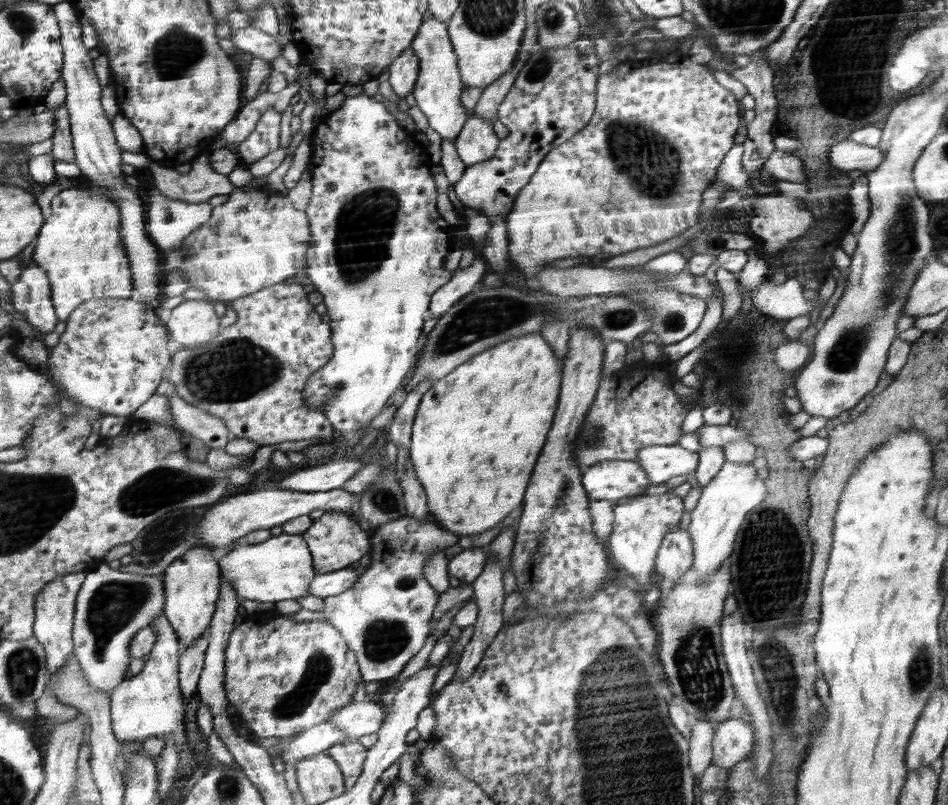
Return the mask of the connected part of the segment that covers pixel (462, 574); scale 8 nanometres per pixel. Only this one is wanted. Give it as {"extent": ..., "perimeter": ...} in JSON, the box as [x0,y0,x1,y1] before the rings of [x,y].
{"extent":[447,547,487,584],"perimeter":[[[470,547],[447,562],[447,572],[462,580],[464,584],[473,583],[482,574],[487,562],[487,549]]]}

